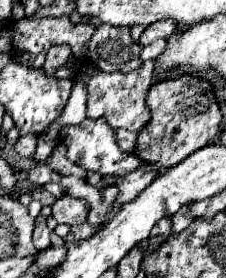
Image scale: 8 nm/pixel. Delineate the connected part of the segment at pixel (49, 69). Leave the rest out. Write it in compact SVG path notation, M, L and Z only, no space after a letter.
M54 45L54 47L46 53L44 73L48 73L50 77L54 77L54 71L70 59L70 53L72 53L70 47L66 47L66 45Z

